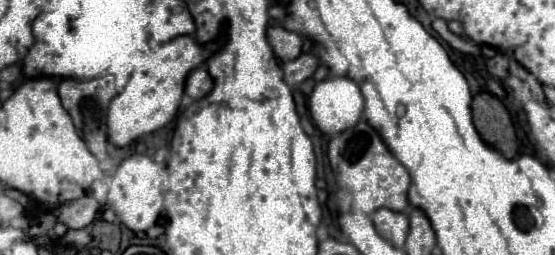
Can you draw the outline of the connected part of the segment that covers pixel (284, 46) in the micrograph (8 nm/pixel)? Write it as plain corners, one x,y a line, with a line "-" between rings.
271,25
267,29
267,39
269,39
269,45
275,53
275,57
279,61
291,61
291,59
297,59
301,55
301,37
293,31
287,31
283,29
281,25

